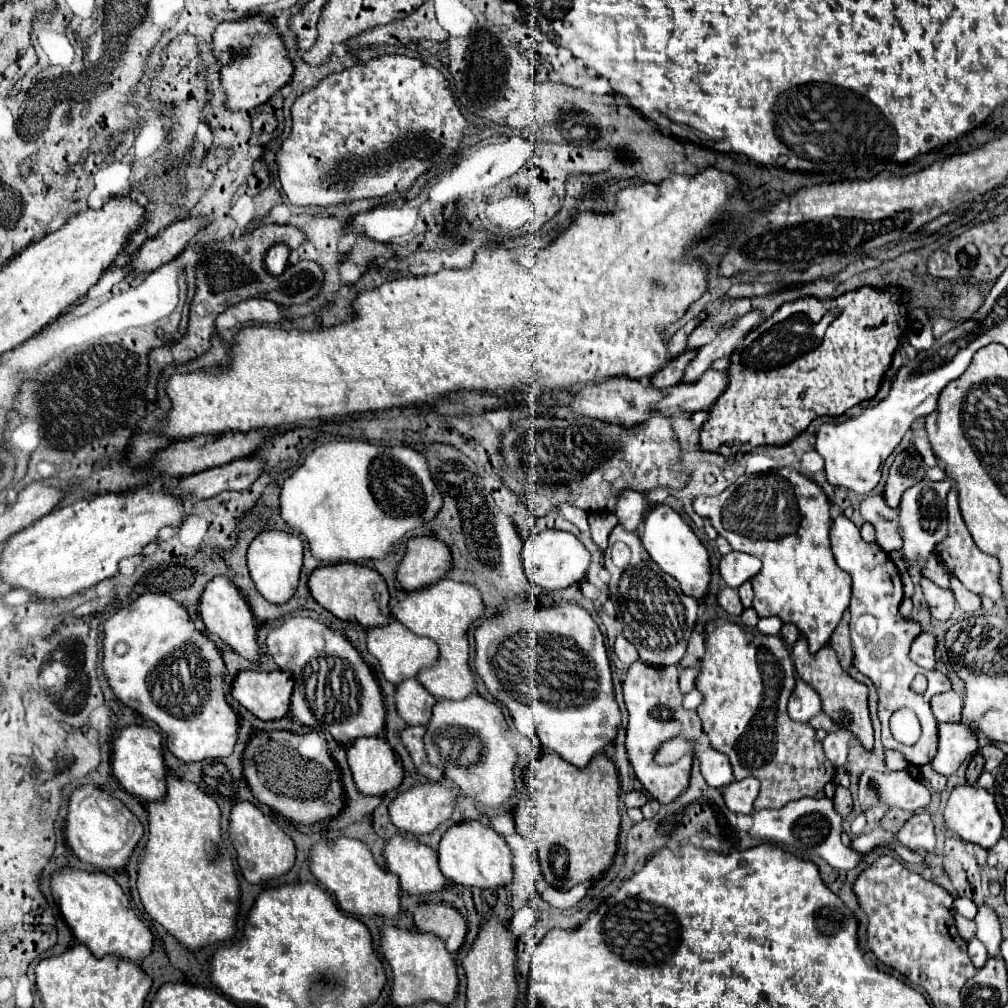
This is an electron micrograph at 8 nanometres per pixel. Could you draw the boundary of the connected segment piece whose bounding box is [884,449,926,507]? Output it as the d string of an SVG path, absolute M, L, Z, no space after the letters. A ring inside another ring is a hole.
M906 449L902 453L896 455L890 473L888 473L888 481L884 487L884 499L890 507L898 507L902 493L912 487L914 483L922 481L926 473L926 465L924 459L918 451L914 449Z

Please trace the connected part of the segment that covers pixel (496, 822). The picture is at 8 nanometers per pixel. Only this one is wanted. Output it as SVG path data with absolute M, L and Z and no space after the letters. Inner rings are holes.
M496 813L490 817L490 827L500 835L510 835L514 833L514 819L510 813L504 813L504 815Z

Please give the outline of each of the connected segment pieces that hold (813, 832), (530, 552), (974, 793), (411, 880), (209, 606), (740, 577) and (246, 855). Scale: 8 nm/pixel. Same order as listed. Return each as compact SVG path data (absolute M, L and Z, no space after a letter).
M798 799L786 803L782 809L760 809L752 811L752 829L748 831L750 837L762 839L762 841L774 841L776 845L784 847L786 851L794 853L796 857L802 859L812 859L820 857L826 863L830 863L834 869L848 871L856 867L856 863L862 859L856 851L852 851L848 845L842 843L840 833L842 833L842 817L836 815L834 805L830 799Z
M546 529L542 533L532 535L524 543L522 563L530 581L540 589L562 589L572 583L578 583L584 577L586 567L590 563L590 553L576 535L562 529Z
M970 785L954 787L952 795L948 799L946 811L944 811L944 823L946 823L946 829L952 831L962 841L976 843L984 849L996 845L996 841L1002 835L1002 817L996 809L994 797L992 797L992 793L988 793L986 789L980 789L980 787L970 787Z
M394 835L386 841L382 855L388 871L398 875L402 891L410 895L440 891L446 885L438 869L438 853L414 835Z
M214 577L202 591L200 603L198 603L198 613L204 621L206 633L214 633L218 635L230 649L234 649L236 653L240 653L242 657L256 661L260 659L260 647L256 643L256 621L254 615L246 603L246 599L242 597L242 593L232 585L232 581L228 577Z
M730 551L728 555L722 557L718 571L722 575L722 579L726 581L728 587L738 587L744 581L752 579L758 571L760 571L762 563L754 557L754 555L744 555L738 551Z
M240 801L232 807L228 835L238 853L240 871L244 879L250 883L262 883L272 877L280 877L294 865L294 857L296 857L294 841L270 817L266 817L256 805L248 801Z

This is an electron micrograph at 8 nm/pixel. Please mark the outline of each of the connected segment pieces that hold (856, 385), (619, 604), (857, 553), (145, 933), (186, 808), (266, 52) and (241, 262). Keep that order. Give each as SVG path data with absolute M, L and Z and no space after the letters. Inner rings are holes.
M862 287L834 299L804 297L784 303L776 315L768 317L746 335L742 347L730 353L730 365L726 369L728 387L708 411L708 421L704 421L700 431L700 449L720 453L722 457L736 457L738 453L750 453L756 447L782 447L796 439L812 419L820 415L842 415L856 403L872 399L878 391L882 375L890 367L902 329L906 329L908 311L900 305L900 293L900 289L876 291ZM832 309L840 309L840 313L818 339L814 325L820 323Z
M616 525L608 541L610 545L604 551L604 567L610 573L610 599L614 599L612 603L616 607L616 617L624 627L624 637L636 645L640 659L646 665L678 665L686 653L698 617L698 601L688 597L678 581L650 559L636 533L628 533Z
M844 515L832 519L830 543L832 543L832 553L834 553L838 567L848 571L852 577L852 599L850 599L850 631L852 631L852 649L854 649L852 663L860 673L868 675L874 681L874 685L878 687L882 745L886 749L900 751L910 765L920 767L920 765L932 763L932 759L936 757L936 749L938 749L938 721L936 721L936 717L932 717L930 699L936 693L948 691L950 681L938 669L928 671L928 669L914 665L908 659L908 649L910 649L912 641L918 637L920 625L904 619L898 613L898 607L902 601L900 573L898 573L896 565L892 563L892 559L888 557L888 553L882 551L876 543L866 543L860 537L860 529ZM918 673L926 675L926 679L928 679L928 687L924 693L916 693L910 687ZM900 707L910 707L922 725L920 741L916 741L910 747L894 741L894 737L890 735L890 729L888 729L890 715Z
M62 869L52 875L52 897L56 899L60 913L78 943L84 943L94 957L122 955L140 963L152 951L152 931L132 913L130 901L116 883L114 877L102 871L82 871L82 869Z
M176 775L166 777L166 797L162 801L146 803L148 811L148 841L138 859L138 893L148 915L158 921L170 935L174 935L182 945L190 949L200 949L214 941L230 939L236 931L236 911L238 911L238 879L234 875L232 859L222 845L220 837L220 809L212 797L200 791L196 783L182 781Z
M260 17L222 23L212 35L212 55L218 63L224 109L228 111L250 111L266 103L292 79L292 63L286 57L278 31L270 21L262 21Z
M260 225L254 231L248 231L230 241L214 241L214 257L212 257L212 251L202 255L200 263L196 265L196 295L190 305L188 331L180 341L156 347L148 353L150 369L148 369L144 399L154 401L156 379L164 367L172 363L186 363L188 359L194 359L206 353L206 349L210 349L210 335L214 331L214 319L230 305L236 305L238 301L244 301L244 299L260 297L260 299L270 299L282 307L288 307L296 303L306 303L318 293L322 285L322 269L320 265L312 261L290 265L284 269L280 277L274 277L272 273L268 273L268 269L264 267L264 255L268 247L272 247L274 243L286 243L290 249L297 249L304 243L304 233L290 225Z

